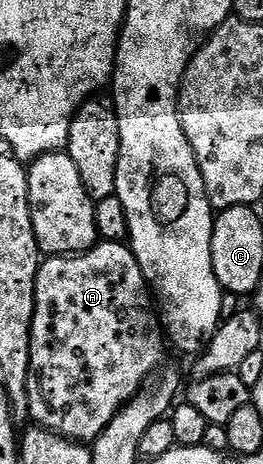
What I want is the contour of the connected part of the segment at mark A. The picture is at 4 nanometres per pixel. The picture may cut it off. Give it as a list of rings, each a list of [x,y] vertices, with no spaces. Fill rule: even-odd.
[[[99,240],[98,244],[93,245],[86,253],[50,255],[39,264],[36,287],[34,288],[32,363],[28,367],[28,399],[30,400],[30,415],[35,426],[49,429],[51,433],[58,433],[61,437],[68,437],[72,441],[93,443],[102,434],[104,427],[108,427],[108,423],[112,423],[112,419],[117,413],[137,393],[141,393],[147,382],[163,368],[162,356],[165,355],[166,349],[168,350],[168,345],[164,340],[164,326],[160,320],[159,310],[156,308],[155,298],[152,296],[150,286],[146,284],[144,271],[140,271],[140,263],[129,244],[120,241]]]

